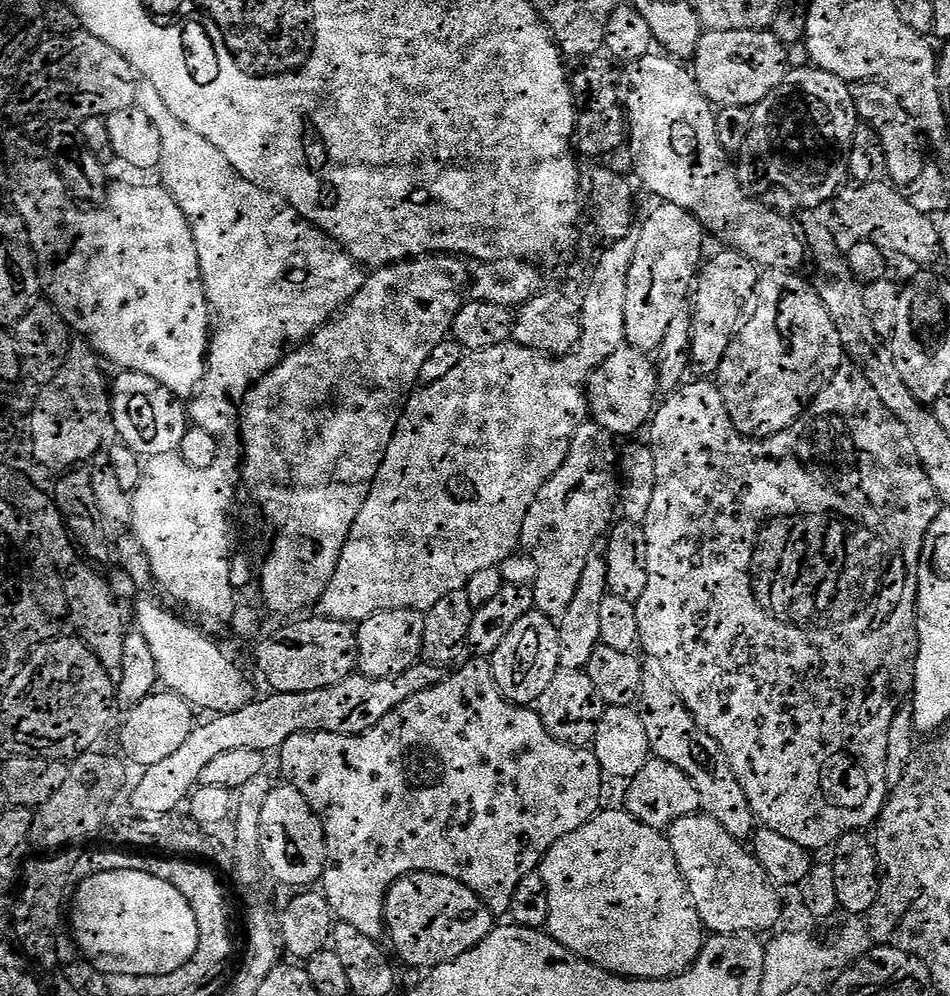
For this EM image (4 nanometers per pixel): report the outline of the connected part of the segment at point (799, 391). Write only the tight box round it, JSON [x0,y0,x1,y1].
[714,270,846,438]

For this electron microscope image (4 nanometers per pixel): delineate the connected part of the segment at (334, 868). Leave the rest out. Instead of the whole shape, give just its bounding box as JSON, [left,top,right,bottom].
[283,658,602,938]

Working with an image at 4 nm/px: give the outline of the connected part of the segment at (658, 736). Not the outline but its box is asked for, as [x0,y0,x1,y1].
[638,679,758,841]

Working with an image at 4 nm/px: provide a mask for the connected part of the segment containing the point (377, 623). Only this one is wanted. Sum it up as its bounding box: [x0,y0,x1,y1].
[356,608,423,680]

